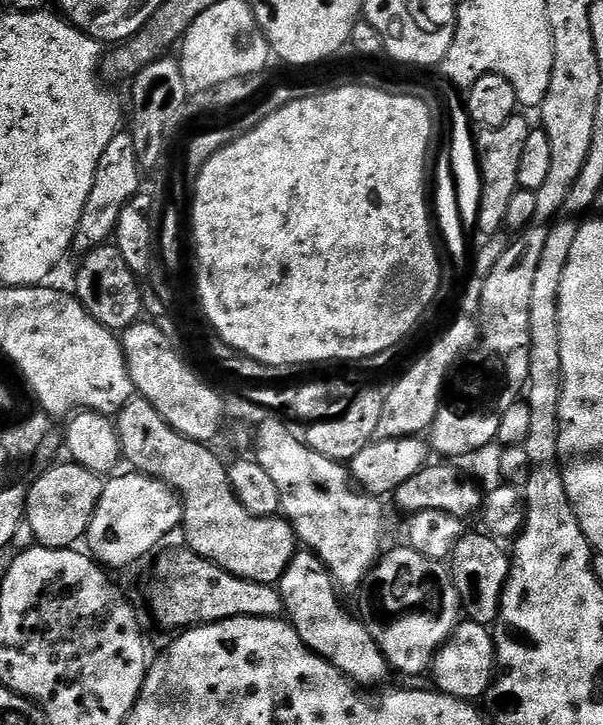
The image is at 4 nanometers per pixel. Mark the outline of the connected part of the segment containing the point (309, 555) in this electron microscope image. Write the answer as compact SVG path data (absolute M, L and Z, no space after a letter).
M297 551L296 557L282 574L278 587L284 603L283 615L311 652L329 660L343 676L347 676L357 686L380 684L390 676L388 663L384 661L384 655L380 653L372 633L340 605L340 600L336 597L338 588L332 574L315 552Z

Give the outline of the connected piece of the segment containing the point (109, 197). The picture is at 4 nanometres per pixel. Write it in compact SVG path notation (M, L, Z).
M121 130L110 140L110 145L106 146L105 153L99 159L98 169L95 170L94 183L86 200L85 209L82 210L75 240L72 243L76 254L85 256L107 243L115 235L118 218L121 217L126 202L139 195L141 191L140 175L142 169L137 162L137 155L134 154L131 133Z

